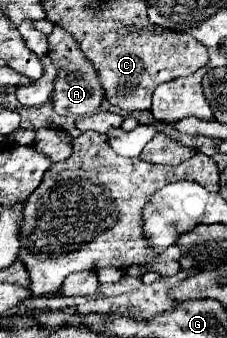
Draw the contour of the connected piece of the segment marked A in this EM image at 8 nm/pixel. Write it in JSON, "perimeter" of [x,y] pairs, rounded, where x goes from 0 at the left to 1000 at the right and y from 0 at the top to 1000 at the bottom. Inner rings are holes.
{"perimeter":[[[242,80],[207,115],[216,163],[260,204],[233,263],[233,322],[260,340],[410,340],[454,299],[454,263],[427,246],[427,216],[410,210],[410,192],[357,163],[357,151],[339,151],[339,127],[322,127],[322,109],[286,104],[269,80]]]}

